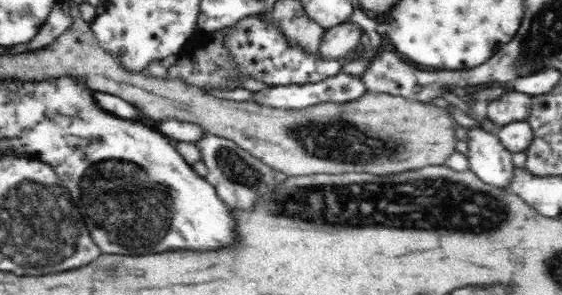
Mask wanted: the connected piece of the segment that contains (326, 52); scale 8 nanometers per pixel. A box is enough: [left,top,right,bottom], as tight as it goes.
[316,21,363,61]

